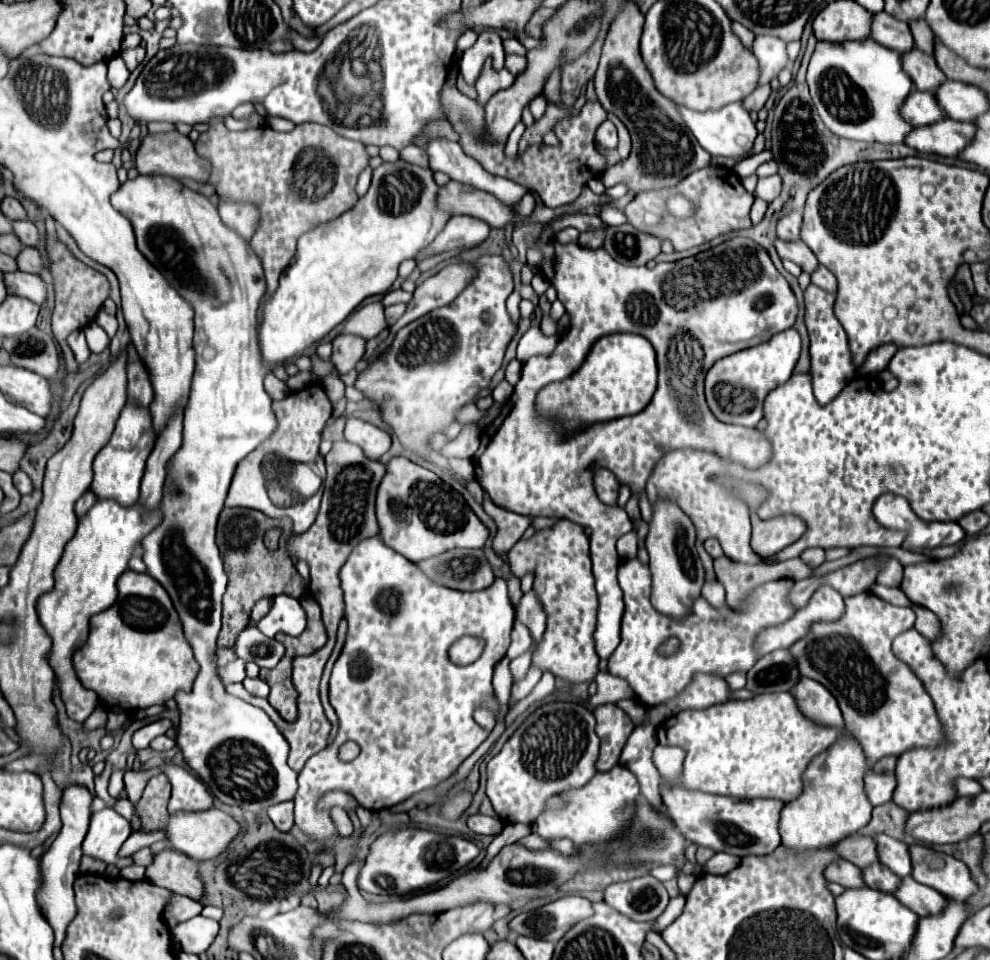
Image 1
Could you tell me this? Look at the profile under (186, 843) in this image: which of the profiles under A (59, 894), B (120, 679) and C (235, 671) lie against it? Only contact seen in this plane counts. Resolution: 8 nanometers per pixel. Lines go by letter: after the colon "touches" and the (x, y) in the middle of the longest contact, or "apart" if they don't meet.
A: apart
B: apart
C: apart

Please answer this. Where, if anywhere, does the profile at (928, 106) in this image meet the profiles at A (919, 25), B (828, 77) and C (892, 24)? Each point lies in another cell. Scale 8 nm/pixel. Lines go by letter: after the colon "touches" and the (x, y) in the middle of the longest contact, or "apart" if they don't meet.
A: apart
B: touches (902, 108)
C: apart

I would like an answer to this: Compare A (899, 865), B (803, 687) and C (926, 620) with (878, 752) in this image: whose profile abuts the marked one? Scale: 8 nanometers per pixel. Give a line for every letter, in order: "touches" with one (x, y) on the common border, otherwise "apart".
A: apart
B: touches (830, 693)
C: touches (915, 616)

